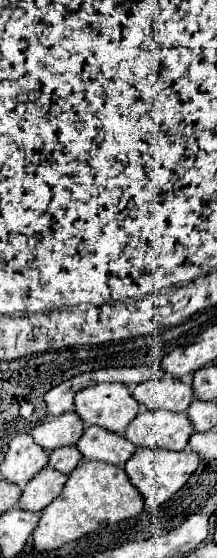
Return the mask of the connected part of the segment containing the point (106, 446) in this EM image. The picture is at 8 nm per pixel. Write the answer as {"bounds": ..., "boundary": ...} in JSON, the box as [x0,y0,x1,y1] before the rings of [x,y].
{"bounds":[77,425,135,467],"boundary":[[[97,425],[85,429],[83,437],[77,441],[77,449],[89,461],[105,461],[121,467],[135,453],[135,445],[129,443],[123,435],[111,433]]]}

